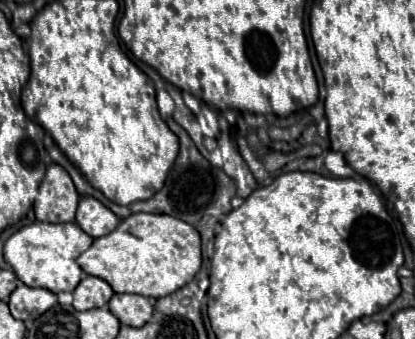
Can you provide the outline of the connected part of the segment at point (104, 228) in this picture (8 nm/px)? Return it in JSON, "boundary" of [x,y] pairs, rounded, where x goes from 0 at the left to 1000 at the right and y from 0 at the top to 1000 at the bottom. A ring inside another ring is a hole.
{"boundary":[[[195,581],[181,658],[224,705],[267,687],[287,664],[287,640],[224,581]]]}

